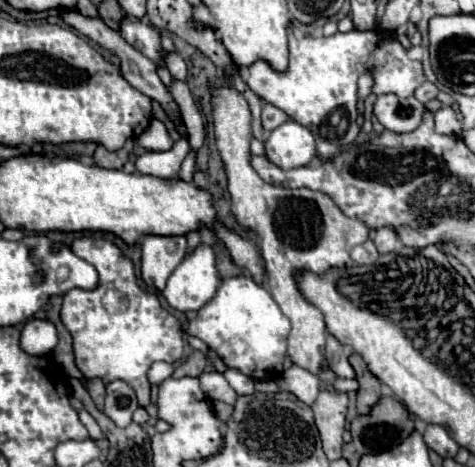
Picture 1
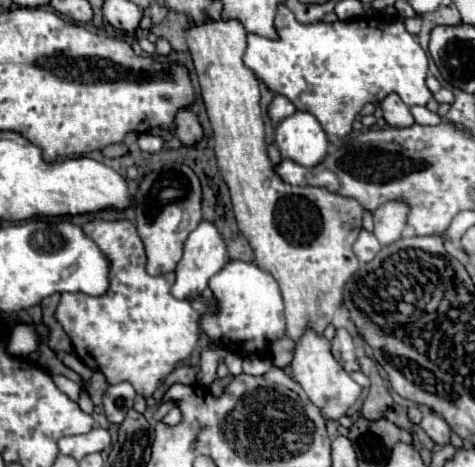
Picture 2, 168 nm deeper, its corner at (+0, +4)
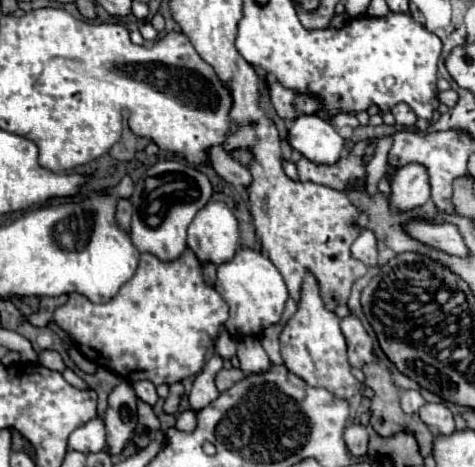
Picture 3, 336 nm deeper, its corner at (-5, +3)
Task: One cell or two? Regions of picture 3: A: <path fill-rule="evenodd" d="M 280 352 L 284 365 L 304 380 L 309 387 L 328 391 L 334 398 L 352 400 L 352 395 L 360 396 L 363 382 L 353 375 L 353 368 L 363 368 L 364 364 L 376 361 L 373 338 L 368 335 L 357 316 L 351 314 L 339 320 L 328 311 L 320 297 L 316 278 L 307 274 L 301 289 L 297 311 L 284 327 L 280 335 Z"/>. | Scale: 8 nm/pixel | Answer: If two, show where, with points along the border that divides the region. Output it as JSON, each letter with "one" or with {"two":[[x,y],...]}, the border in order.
{"A":{"two":[[341,320],[339,322],[340,330],[346,344],[348,364],[352,368]]}}

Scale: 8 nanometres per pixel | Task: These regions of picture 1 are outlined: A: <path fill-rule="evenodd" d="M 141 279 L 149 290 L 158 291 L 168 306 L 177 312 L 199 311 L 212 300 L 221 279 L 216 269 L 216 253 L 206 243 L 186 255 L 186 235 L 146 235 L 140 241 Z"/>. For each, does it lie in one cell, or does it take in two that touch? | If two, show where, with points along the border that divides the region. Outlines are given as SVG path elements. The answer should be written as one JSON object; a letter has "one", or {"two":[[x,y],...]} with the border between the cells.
{"A":{"two":[[186,255],[168,276],[164,288],[160,292]]}}

